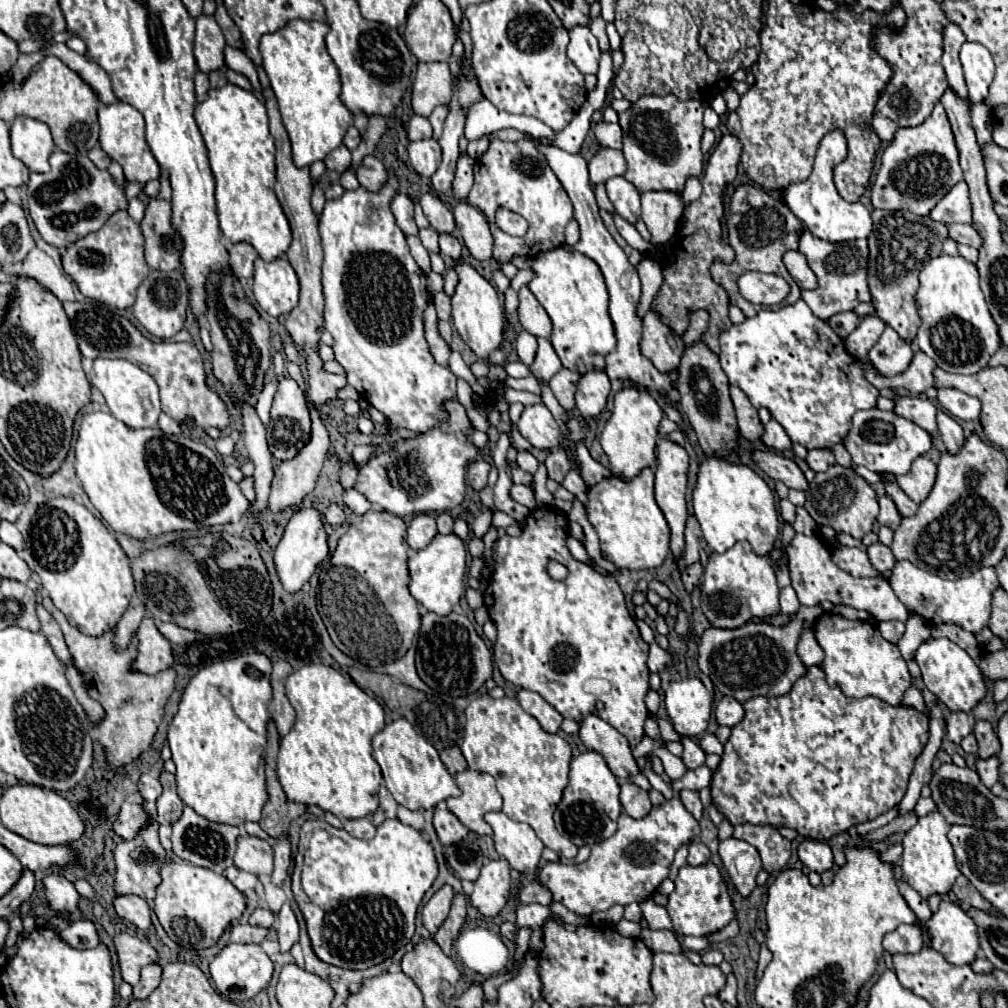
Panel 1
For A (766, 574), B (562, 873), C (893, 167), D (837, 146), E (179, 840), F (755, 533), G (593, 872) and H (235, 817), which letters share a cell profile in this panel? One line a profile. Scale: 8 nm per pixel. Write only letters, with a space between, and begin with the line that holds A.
A
B G
C
D
E
F
H

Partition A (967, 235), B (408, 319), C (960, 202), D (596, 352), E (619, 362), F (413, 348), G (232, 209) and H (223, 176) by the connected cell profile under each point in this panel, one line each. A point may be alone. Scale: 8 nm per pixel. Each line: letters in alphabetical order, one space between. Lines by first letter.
A
B F
C
D
E
G H

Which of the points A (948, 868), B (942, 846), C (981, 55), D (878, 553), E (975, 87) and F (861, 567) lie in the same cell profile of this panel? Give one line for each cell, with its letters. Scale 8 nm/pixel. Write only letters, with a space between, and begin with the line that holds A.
A B
C E
D
F

